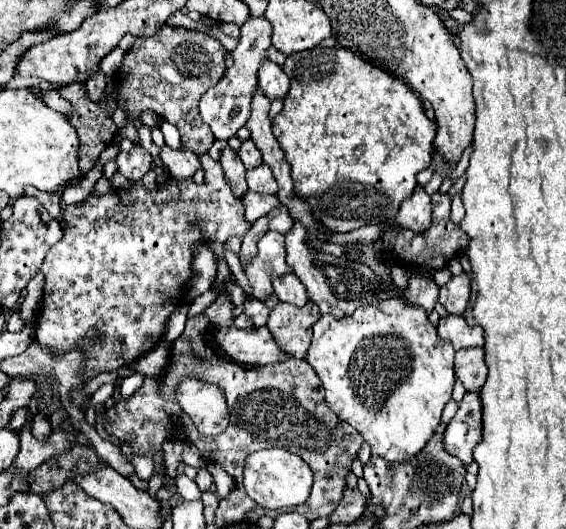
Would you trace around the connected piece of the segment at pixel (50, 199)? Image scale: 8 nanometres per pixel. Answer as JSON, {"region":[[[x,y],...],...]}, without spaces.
{"region":[[[27,189],[25,195],[37,197],[43,203],[43,207],[49,211],[51,217],[59,217],[59,211],[61,211],[61,205],[59,205],[61,193],[43,193],[43,191],[37,191],[37,189]]]}

